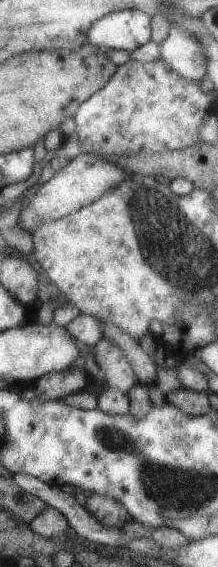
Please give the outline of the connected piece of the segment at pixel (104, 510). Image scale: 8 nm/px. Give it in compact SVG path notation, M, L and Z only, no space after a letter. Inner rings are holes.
M98 493L90 494L86 503L96 516L100 517L108 526L123 529L126 523L133 519L131 512L125 504L117 498L101 495Z

